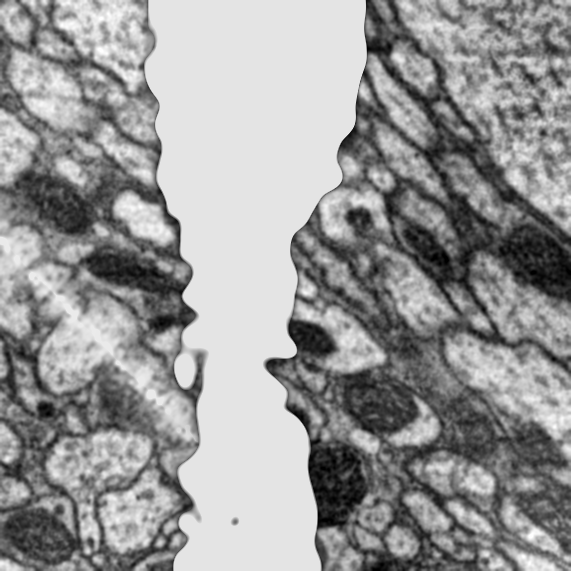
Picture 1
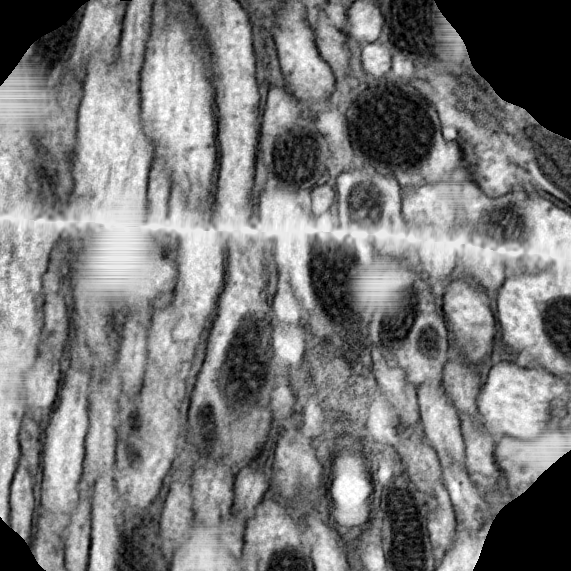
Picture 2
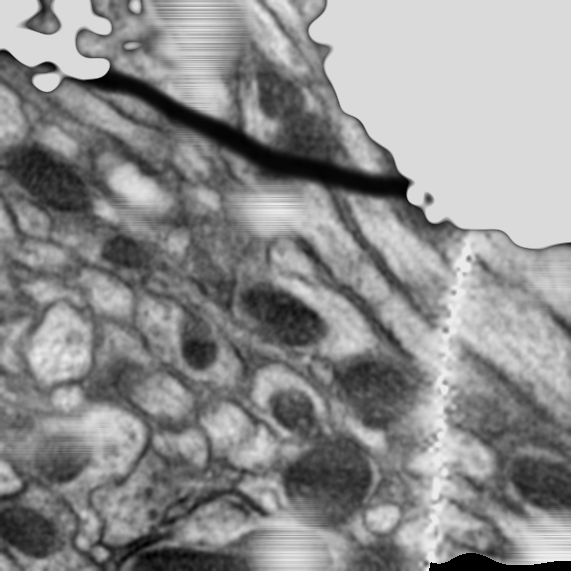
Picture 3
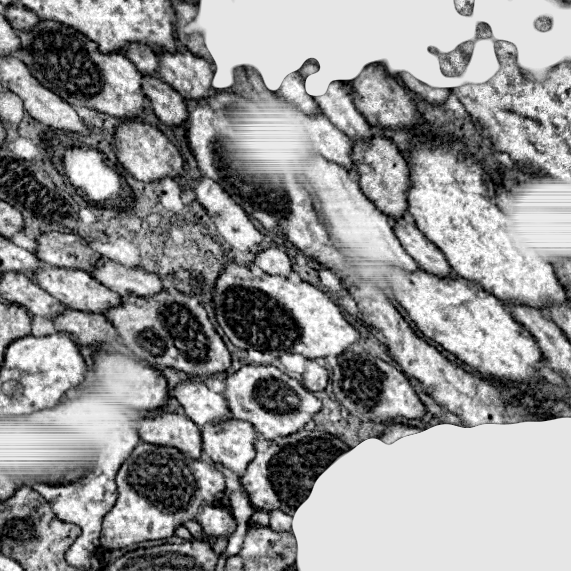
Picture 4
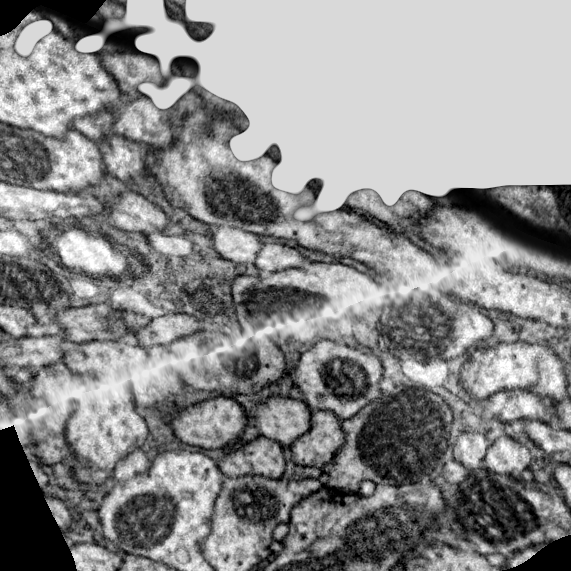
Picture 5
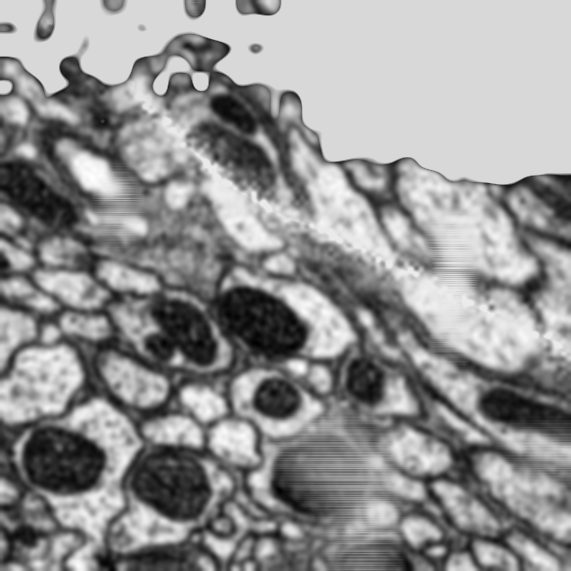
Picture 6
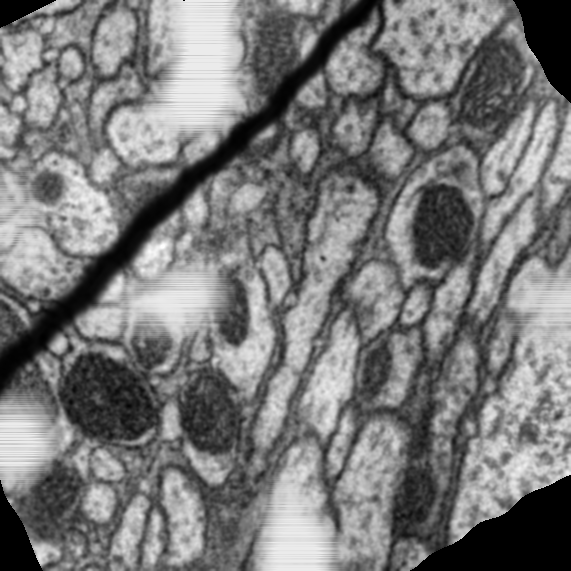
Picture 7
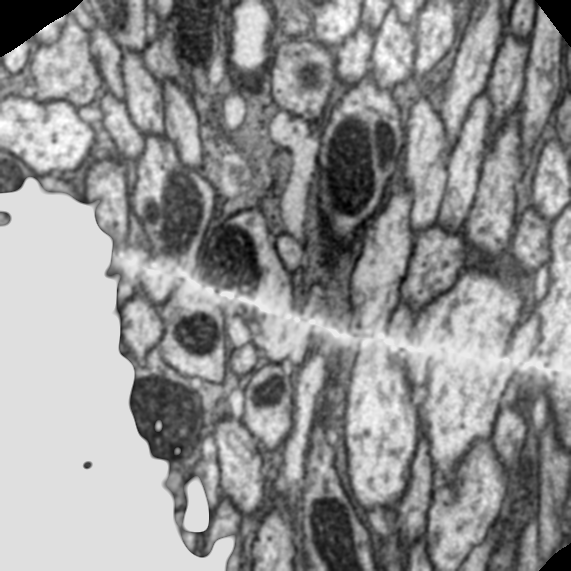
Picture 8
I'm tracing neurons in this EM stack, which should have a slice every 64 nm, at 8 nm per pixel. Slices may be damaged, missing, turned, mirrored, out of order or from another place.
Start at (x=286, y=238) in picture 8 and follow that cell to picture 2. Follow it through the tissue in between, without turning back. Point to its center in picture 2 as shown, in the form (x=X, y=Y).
(x=286, y=307)

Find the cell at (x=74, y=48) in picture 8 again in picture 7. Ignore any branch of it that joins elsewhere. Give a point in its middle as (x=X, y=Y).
(x=128, y=86)

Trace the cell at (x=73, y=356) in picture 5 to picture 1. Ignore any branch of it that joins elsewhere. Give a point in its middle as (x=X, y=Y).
(x=114, y=319)

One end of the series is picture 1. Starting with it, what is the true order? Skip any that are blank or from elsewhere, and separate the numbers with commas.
1, 7, 3, 5, 2, 4, 6, 8

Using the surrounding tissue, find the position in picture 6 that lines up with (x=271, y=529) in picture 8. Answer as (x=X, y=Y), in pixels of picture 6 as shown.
(x=471, y=455)

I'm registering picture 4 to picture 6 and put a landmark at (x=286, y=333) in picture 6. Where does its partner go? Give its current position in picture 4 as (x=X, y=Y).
(x=278, y=328)

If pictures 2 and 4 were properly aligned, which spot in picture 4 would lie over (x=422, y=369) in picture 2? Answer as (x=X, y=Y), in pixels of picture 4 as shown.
(x=136, y=320)

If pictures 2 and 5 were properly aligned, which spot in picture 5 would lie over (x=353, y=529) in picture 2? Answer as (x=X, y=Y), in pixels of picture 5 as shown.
(x=37, y=235)

